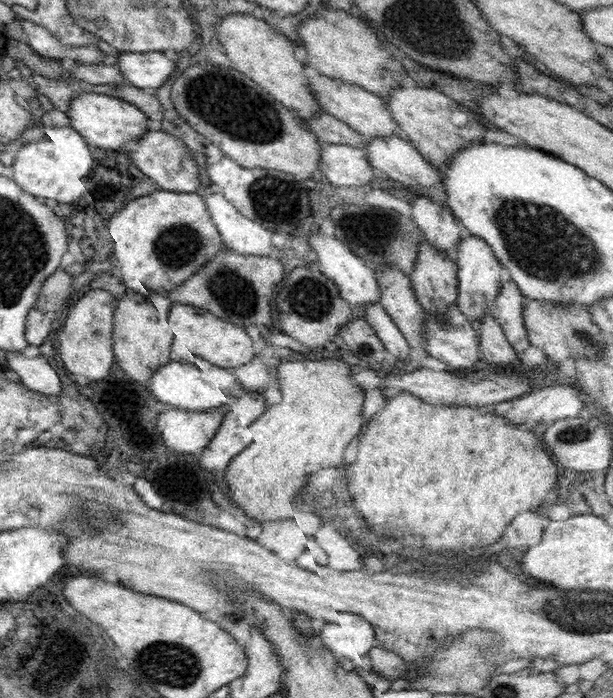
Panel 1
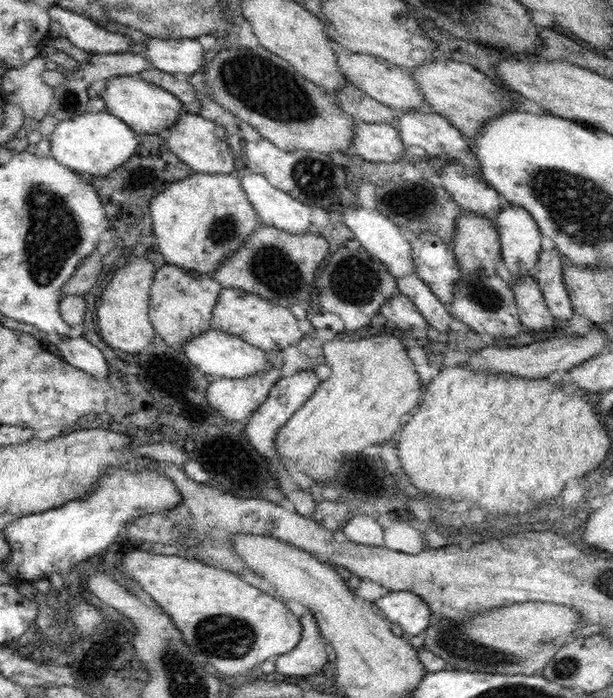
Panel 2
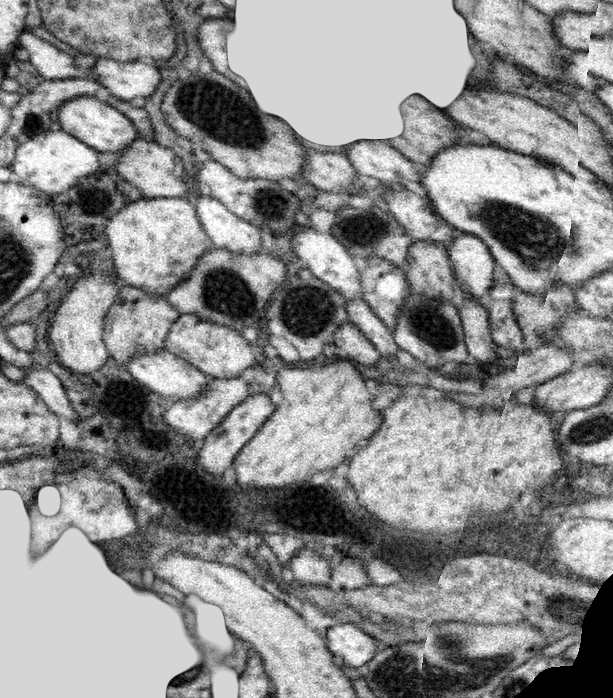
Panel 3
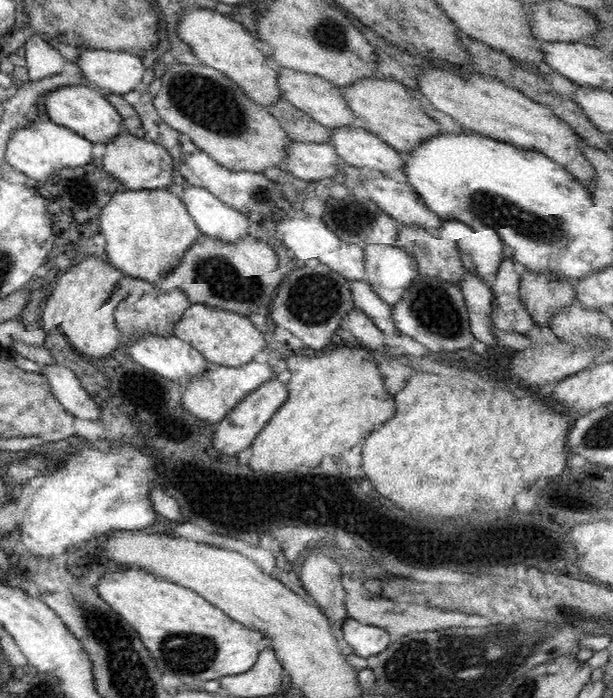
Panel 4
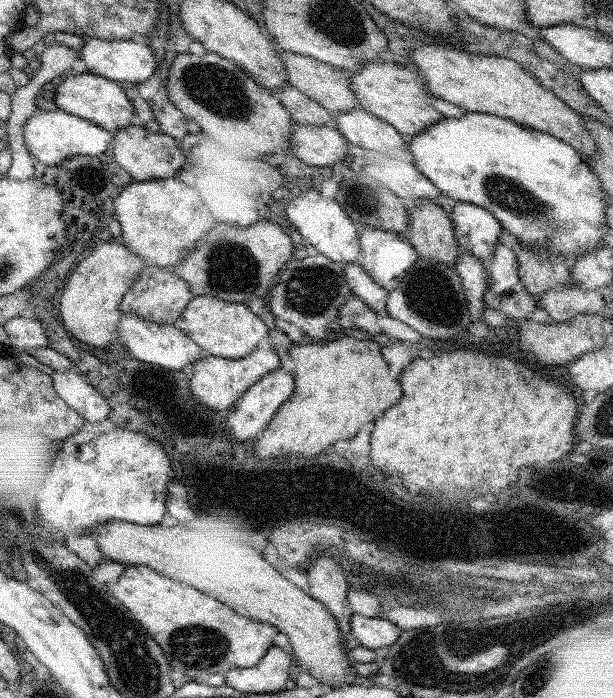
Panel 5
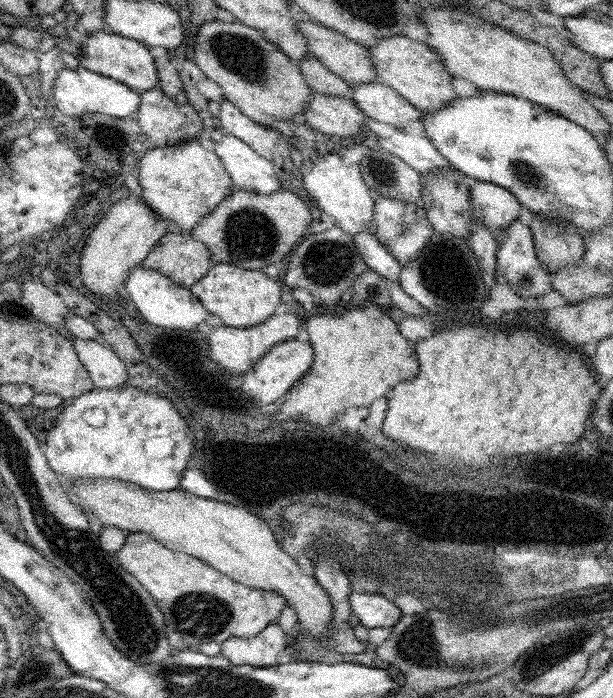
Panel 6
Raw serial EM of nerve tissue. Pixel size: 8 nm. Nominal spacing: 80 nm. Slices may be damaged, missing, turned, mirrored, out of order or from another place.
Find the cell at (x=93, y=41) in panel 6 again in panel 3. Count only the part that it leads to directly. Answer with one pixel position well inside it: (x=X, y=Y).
(x=97, y=125)

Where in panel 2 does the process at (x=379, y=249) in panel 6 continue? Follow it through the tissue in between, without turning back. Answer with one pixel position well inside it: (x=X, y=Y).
(x=436, y=315)

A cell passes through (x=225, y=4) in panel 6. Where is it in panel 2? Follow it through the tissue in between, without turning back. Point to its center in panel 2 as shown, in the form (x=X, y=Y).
(x=283, y=27)

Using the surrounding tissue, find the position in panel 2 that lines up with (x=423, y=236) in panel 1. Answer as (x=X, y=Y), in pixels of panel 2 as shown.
(x=468, y=214)

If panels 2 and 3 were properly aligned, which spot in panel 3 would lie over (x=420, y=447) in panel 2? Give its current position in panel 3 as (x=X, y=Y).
(x=369, y=482)

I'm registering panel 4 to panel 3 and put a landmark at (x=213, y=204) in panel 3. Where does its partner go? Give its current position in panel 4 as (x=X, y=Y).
(x=206, y=198)

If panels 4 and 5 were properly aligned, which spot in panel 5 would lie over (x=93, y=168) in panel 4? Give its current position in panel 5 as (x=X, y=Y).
(x=110, y=161)

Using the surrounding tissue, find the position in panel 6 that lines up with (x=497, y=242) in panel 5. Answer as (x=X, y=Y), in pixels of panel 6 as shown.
(x=519, y=228)

